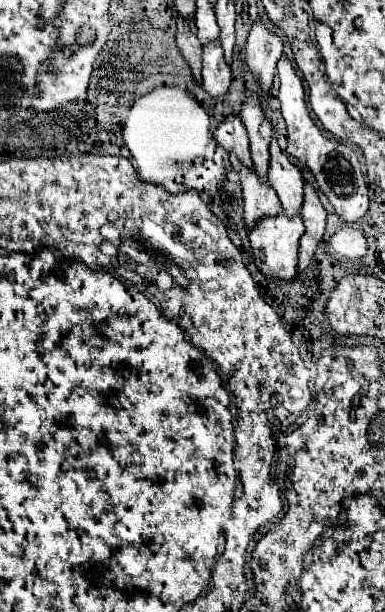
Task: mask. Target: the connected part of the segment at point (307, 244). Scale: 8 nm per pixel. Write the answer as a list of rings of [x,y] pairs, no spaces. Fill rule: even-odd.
[[[305,183],[305,201],[303,201],[303,209],[301,209],[301,217],[305,221],[305,233],[299,241],[299,263],[297,263],[297,271],[303,271],[313,255],[315,255],[315,247],[321,241],[323,233],[325,233],[325,219],[327,219],[327,211],[323,209],[317,191],[313,189],[311,183]]]

